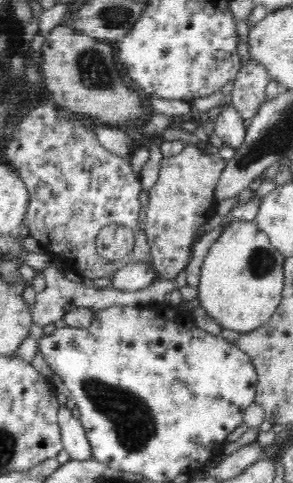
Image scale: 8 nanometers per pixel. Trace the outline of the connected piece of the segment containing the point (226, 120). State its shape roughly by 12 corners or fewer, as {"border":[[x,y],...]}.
{"border":[[229,103],[216,109],[215,133],[224,146],[244,143],[242,116]]}

